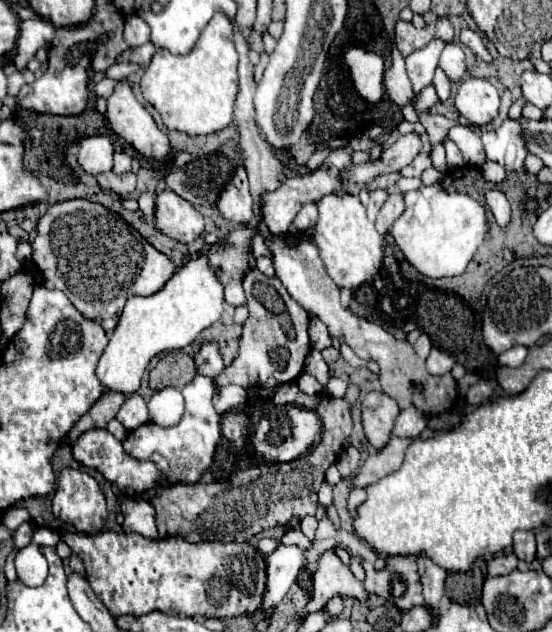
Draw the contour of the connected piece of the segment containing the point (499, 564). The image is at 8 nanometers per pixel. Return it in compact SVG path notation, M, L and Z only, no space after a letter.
M495 555L489 565L487 565L487 575L497 577L497 575L509 575L513 569L517 569L517 557L515 555Z

